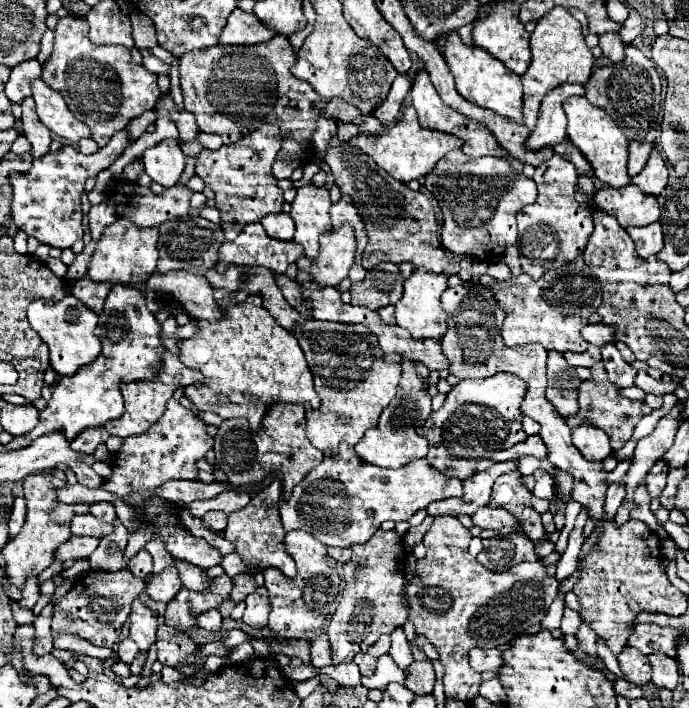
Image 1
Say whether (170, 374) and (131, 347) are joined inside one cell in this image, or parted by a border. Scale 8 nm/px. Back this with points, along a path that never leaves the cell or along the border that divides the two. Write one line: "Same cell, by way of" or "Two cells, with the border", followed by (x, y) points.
Two cells, with the border (124, 409), (123, 396), (119, 391), (121, 383), (153, 380), (156, 374), (158, 374), (158, 370), (161, 370), (161, 359), (167, 351)

